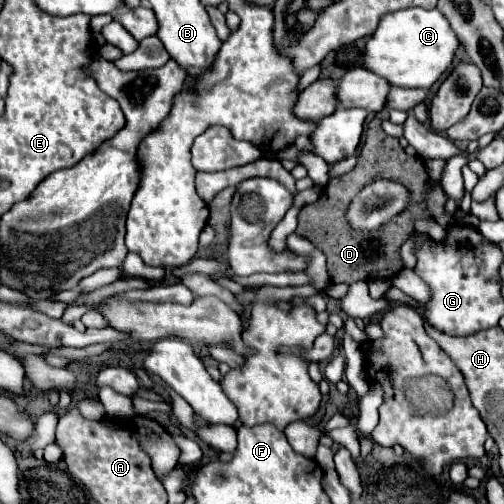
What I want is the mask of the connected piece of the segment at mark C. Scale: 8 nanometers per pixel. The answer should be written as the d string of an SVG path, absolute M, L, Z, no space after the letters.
M402 9L386 13L366 43L364 69L384 77L394 87L432 87L452 65L458 39L438 9Z

